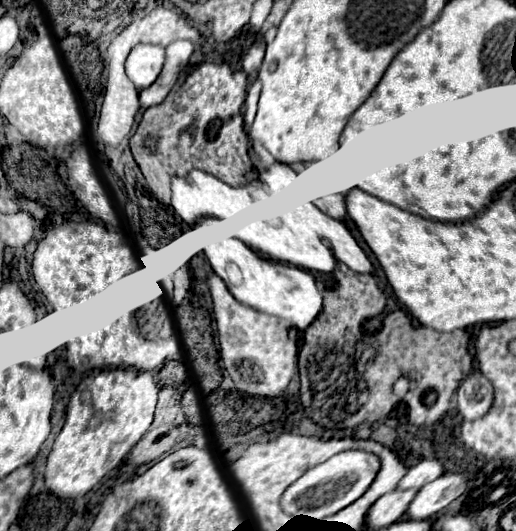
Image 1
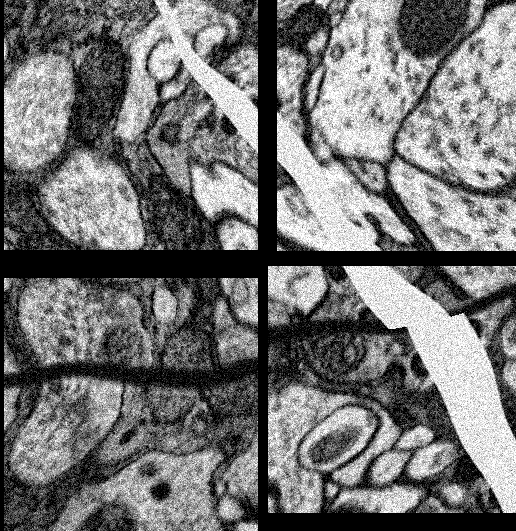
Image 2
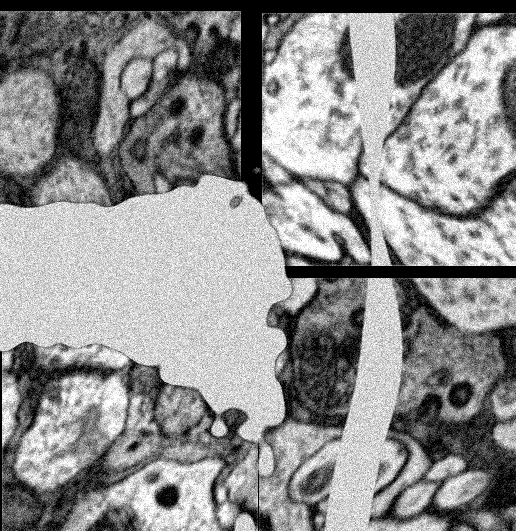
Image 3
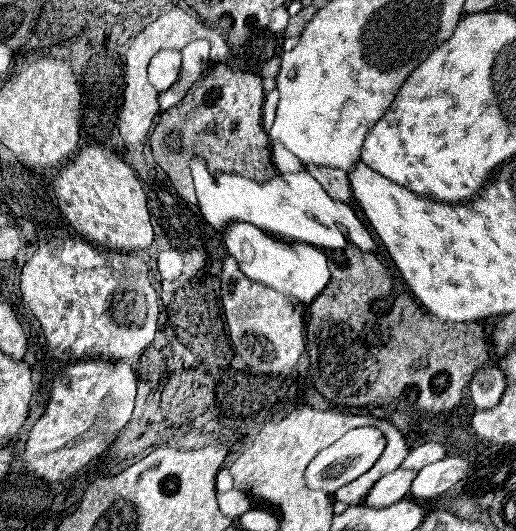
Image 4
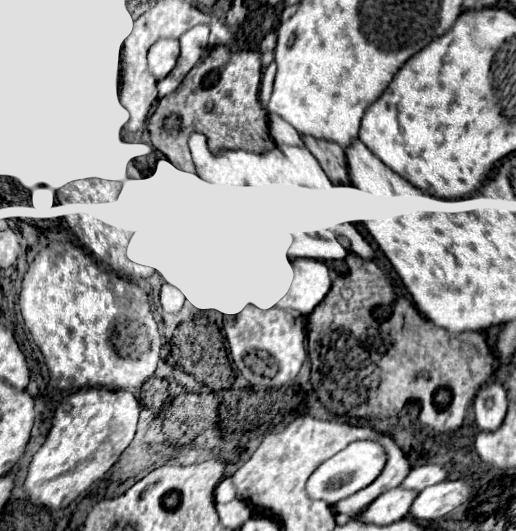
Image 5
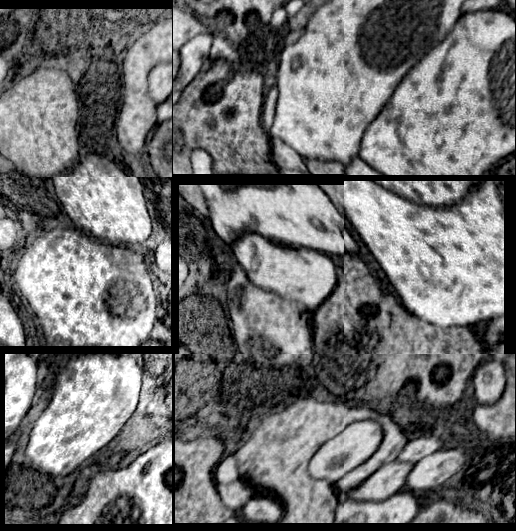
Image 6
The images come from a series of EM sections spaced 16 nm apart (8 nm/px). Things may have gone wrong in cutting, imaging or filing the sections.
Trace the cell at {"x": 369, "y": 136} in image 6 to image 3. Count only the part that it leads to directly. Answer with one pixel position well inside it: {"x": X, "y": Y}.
{"x": 452, "y": 149}

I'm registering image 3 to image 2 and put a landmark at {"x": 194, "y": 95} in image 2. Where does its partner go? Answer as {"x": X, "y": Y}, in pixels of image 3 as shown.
{"x": 162, "y": 110}

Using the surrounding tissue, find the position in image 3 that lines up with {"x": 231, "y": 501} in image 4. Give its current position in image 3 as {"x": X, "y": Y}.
{"x": 226, "y": 512}

